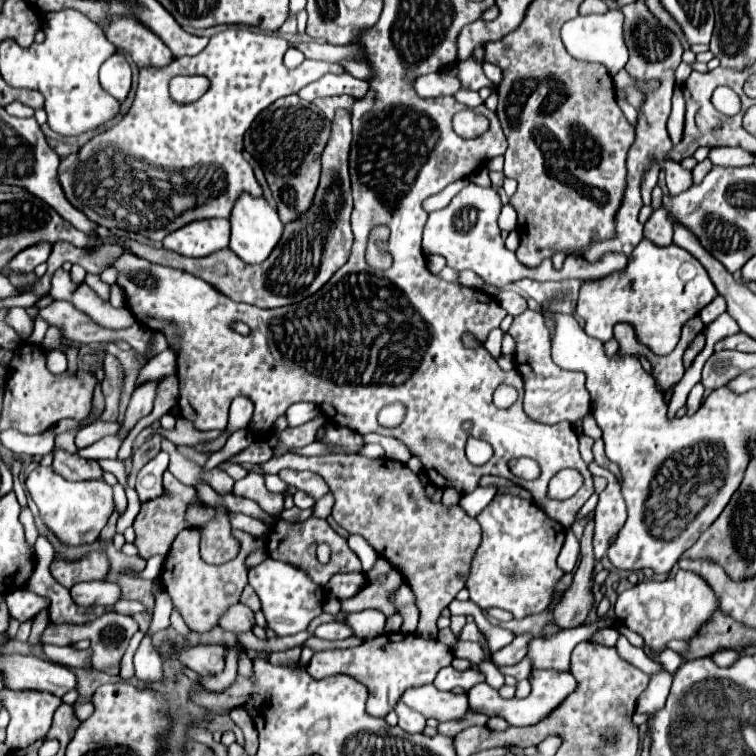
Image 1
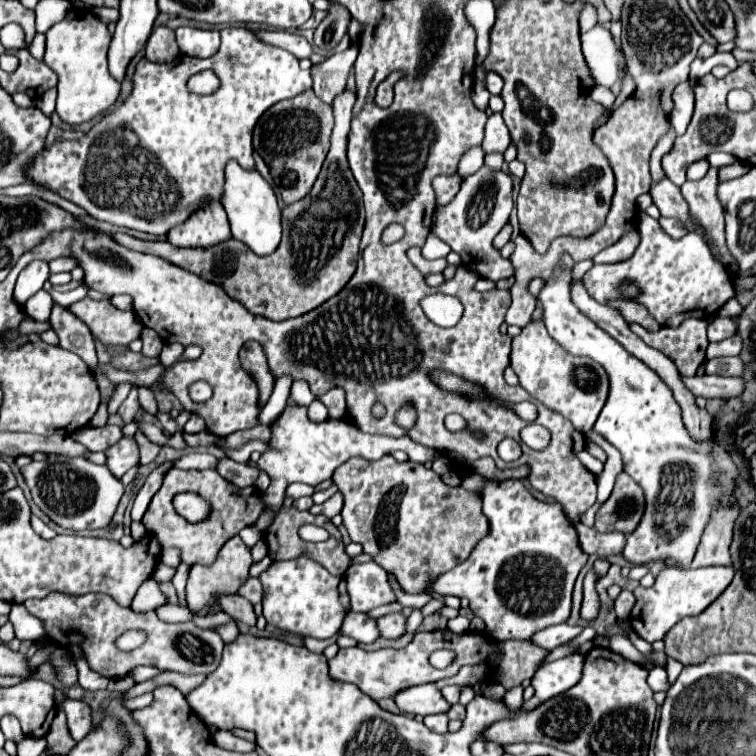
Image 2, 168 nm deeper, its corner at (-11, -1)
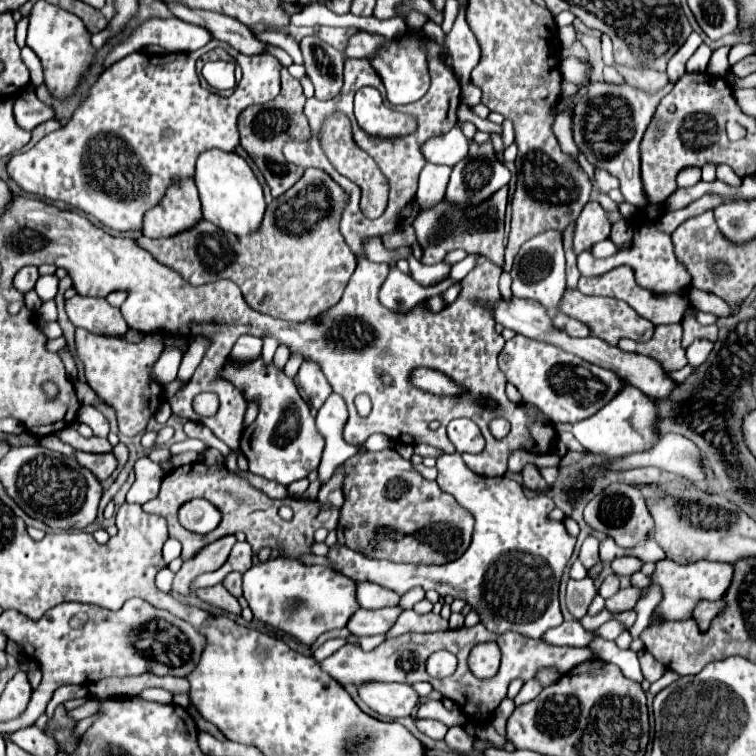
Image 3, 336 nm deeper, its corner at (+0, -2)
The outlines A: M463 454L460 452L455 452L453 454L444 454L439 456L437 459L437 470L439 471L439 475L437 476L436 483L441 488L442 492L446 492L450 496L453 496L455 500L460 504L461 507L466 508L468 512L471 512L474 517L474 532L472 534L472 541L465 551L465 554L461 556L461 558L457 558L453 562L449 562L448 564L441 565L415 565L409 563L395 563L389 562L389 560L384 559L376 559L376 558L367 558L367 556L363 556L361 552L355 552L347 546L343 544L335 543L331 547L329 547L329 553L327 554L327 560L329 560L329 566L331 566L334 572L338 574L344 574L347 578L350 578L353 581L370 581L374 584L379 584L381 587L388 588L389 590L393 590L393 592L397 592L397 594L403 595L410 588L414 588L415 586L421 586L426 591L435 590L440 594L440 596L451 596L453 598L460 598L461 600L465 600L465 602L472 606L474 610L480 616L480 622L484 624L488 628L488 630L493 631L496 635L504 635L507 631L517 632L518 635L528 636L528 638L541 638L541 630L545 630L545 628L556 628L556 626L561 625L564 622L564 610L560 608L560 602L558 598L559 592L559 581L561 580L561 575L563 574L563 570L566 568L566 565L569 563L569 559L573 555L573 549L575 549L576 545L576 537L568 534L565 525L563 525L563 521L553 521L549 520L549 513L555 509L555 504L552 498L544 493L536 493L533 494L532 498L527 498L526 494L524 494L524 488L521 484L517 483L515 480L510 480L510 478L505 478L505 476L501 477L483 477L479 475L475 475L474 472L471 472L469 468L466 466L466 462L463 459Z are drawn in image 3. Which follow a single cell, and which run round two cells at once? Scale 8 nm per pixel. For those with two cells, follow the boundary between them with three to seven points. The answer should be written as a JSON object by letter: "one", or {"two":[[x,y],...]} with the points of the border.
{"A":"one"}

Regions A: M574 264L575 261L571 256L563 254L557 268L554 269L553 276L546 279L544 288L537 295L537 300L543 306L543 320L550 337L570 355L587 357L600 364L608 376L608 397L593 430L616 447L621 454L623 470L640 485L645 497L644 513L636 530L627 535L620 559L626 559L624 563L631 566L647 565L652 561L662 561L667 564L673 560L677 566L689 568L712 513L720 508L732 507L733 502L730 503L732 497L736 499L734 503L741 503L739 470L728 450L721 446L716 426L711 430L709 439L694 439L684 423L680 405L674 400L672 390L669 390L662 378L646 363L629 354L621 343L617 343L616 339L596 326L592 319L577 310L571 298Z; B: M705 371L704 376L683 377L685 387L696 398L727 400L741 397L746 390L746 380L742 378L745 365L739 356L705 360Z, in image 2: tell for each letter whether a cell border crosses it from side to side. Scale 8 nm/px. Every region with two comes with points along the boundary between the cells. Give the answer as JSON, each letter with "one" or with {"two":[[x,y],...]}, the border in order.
{"A":"one","B":{"two":[[706,374],[724,376],[741,376]]}}

